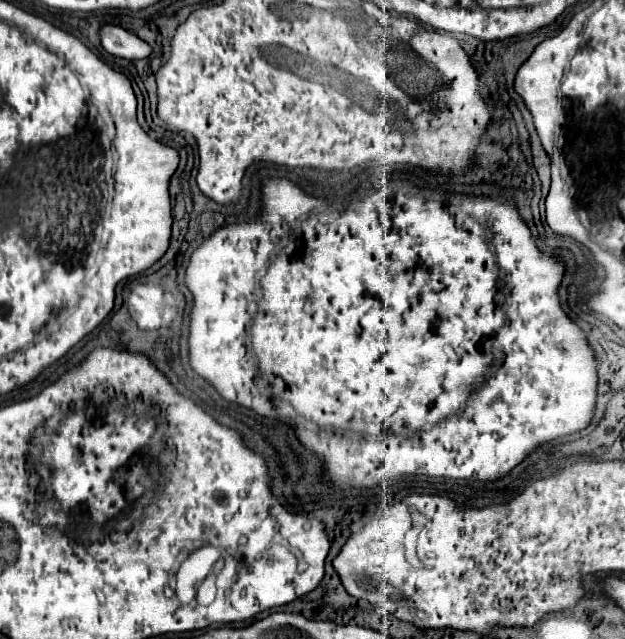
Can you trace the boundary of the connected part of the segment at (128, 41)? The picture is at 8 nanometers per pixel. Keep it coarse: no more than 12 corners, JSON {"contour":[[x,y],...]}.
{"contour":[[103,25],[99,39],[105,51],[135,61],[151,47],[119,25]]}

